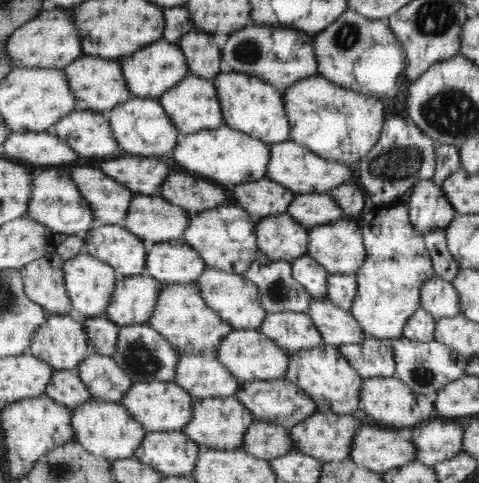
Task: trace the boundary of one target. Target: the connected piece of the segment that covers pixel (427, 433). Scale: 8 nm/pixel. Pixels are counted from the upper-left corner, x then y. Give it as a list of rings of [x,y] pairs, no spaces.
[[[433,418],[430,421],[424,421],[419,425],[415,425],[407,431],[413,446],[415,446],[415,450],[417,450],[415,461],[433,467],[440,461],[456,457],[463,452],[463,430],[463,425],[458,423],[441,423],[441,421]]]

